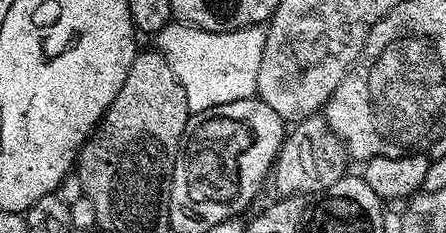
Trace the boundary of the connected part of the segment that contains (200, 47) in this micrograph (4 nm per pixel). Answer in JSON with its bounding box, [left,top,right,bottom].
[153,20,267,114]

